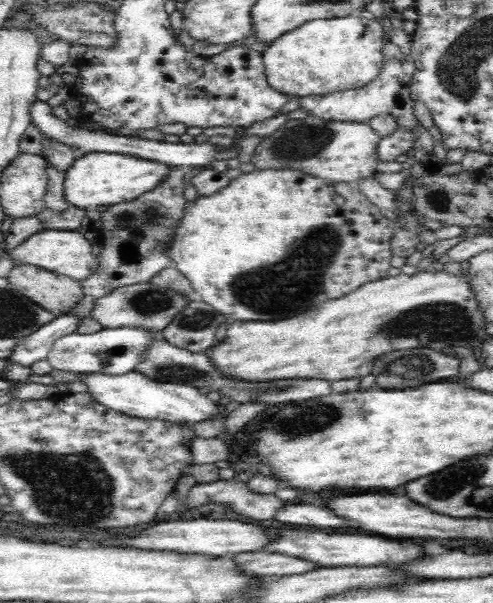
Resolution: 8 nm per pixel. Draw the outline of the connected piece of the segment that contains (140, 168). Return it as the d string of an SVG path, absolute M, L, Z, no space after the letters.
M118 152L84 154L74 161L64 176L64 197L70 205L86 210L96 208L98 205L112 206L132 202L138 196L161 185L170 176L172 168L172 165L134 154L119 154Z

